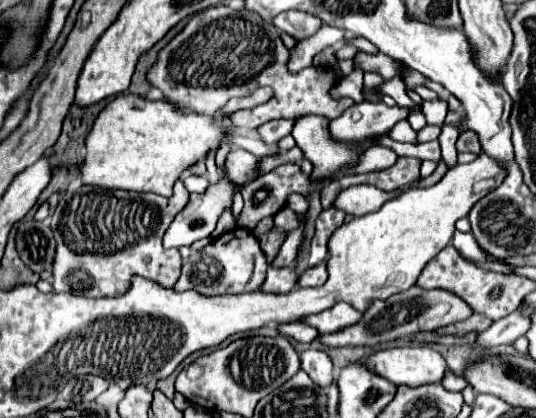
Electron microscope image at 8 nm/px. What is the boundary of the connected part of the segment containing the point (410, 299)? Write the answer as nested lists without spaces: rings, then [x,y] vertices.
[[[418,286],[394,294],[386,300],[374,300],[366,312],[362,312],[360,322],[346,326],[332,334],[318,336],[318,342],[328,348],[342,348],[342,346],[376,346],[376,344],[388,344],[394,340],[410,338],[418,332],[432,332],[436,328],[468,320],[474,314],[474,310],[456,294],[446,290],[422,290]]]

